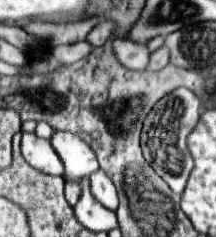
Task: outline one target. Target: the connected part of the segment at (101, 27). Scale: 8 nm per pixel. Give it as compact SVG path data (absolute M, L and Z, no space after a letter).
M101 20L89 34L87 34L87 42L91 46L103 46L107 38L111 38L111 30L113 30L113 22L109 20Z

